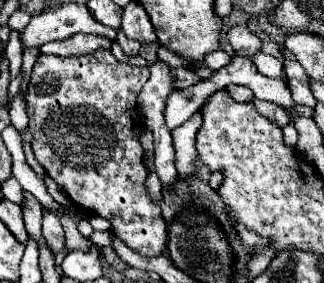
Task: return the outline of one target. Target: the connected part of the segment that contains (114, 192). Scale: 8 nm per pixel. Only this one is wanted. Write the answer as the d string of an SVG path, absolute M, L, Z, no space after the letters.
M98 49L92 55L78 57L40 55L32 69L32 79L26 95L26 111L30 117L30 131L34 135L32 149L36 161L68 193L72 203L108 219L112 223L114 235L120 237L130 249L138 251L144 257L156 257L164 249L166 223L160 215L160 207L152 203L144 187L144 181L148 177L148 169L144 165L144 149L140 145L144 121L136 111L136 97L146 81L146 67L126 65L112 57L108 49Z

